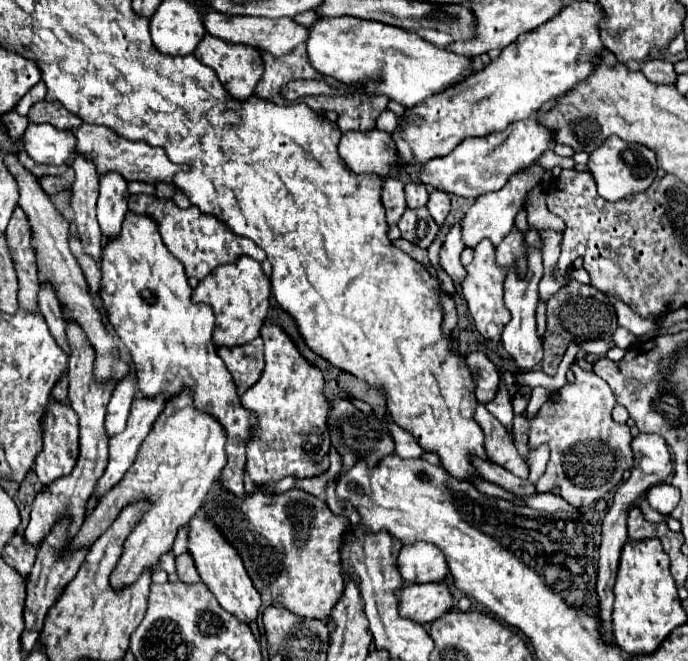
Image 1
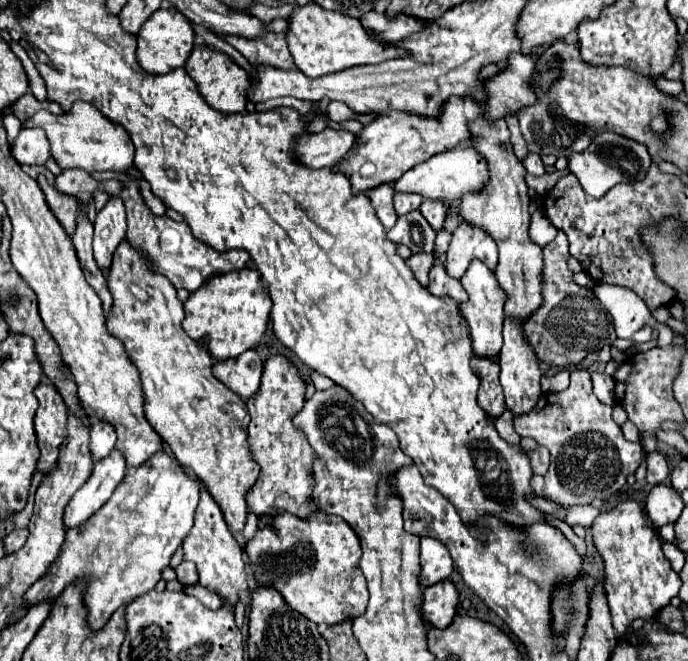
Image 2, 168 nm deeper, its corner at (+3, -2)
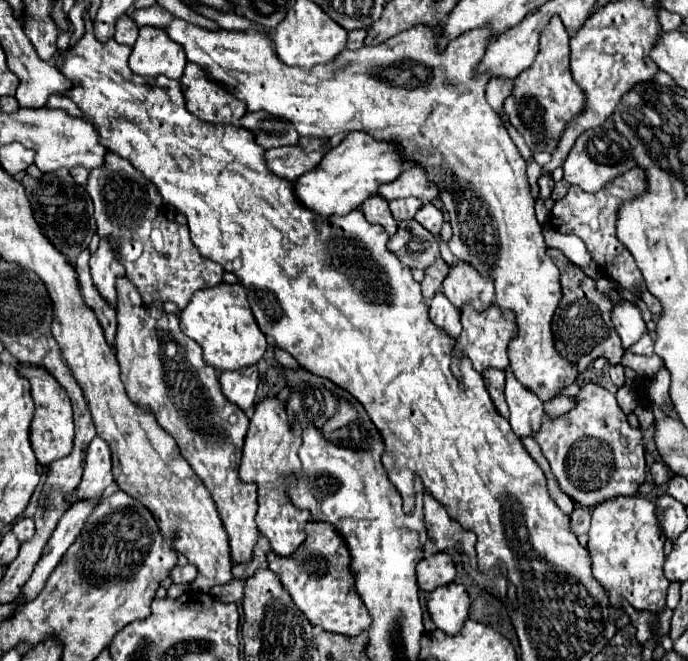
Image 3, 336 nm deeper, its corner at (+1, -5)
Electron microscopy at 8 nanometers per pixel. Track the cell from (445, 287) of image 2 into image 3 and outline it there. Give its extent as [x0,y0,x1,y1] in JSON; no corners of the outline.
[430,292,462,338]

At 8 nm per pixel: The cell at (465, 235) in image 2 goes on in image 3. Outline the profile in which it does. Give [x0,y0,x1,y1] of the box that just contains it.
[442,260,494,310]

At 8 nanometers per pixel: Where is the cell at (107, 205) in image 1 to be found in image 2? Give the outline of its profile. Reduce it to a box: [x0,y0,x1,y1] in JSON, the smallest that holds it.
[94,197,126,273]

